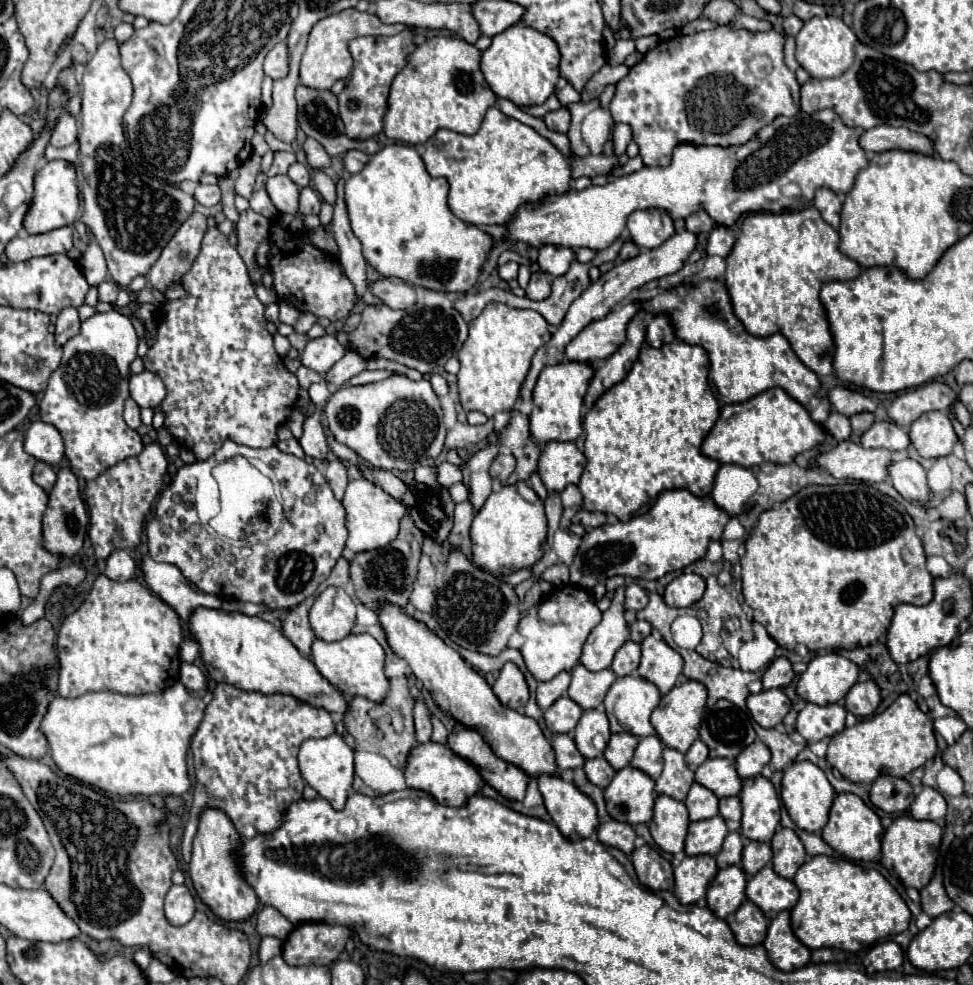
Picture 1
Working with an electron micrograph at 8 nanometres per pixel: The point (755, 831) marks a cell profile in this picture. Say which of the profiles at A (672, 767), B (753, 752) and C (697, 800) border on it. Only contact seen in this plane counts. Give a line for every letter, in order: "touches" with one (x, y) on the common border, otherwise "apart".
A: apart
B: touches (752, 776)
C: apart

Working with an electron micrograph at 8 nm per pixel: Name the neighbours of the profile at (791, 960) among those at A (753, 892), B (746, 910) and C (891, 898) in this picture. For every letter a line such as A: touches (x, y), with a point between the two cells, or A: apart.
A: touches (779, 913)
B: touches (766, 932)
C: touches (796, 935)

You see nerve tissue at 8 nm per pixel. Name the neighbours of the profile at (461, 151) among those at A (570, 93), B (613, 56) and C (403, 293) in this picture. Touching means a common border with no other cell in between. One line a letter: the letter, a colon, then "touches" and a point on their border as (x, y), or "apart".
A: apart
B: apart
C: apart

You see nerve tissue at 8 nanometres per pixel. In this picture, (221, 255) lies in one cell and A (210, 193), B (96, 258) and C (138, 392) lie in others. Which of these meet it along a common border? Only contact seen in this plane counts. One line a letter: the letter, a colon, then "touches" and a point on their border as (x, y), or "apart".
A: apart
B: apart
C: touches (163, 384)

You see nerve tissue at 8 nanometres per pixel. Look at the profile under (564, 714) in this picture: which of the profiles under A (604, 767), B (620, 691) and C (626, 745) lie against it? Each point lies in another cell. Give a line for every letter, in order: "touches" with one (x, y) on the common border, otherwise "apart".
A: apart
B: apart
C: apart

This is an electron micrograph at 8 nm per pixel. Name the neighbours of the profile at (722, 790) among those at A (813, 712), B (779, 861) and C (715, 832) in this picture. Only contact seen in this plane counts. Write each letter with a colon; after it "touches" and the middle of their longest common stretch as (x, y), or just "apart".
A: apart
B: apart
C: apart

